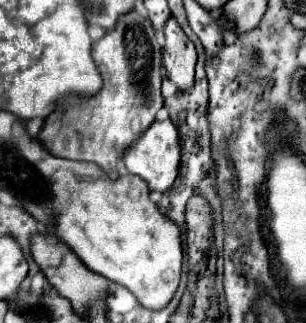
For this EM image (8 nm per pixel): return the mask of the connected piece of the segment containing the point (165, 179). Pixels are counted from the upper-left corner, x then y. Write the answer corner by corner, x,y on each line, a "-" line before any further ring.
170,118
164,122
154,120
152,126
124,152
122,162
130,174
144,178
150,190
166,192
178,176
178,164
180,164
180,138
172,120

